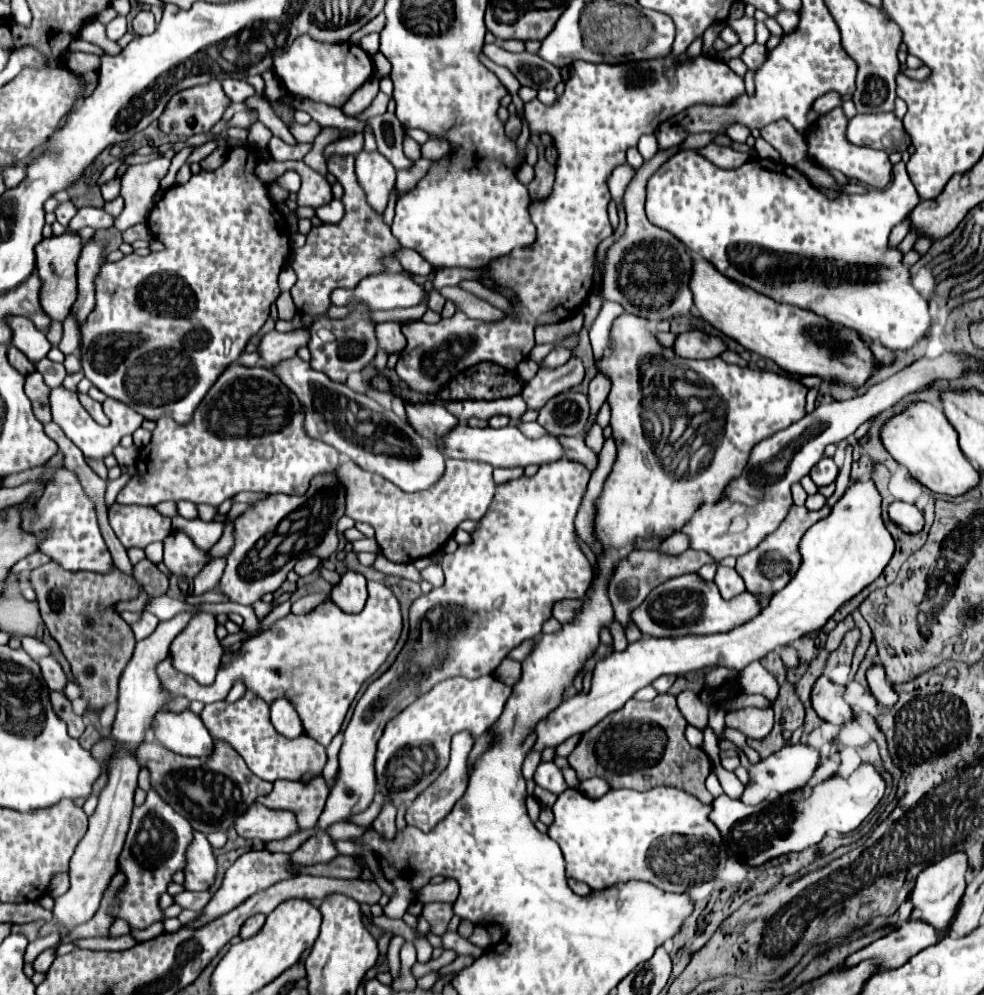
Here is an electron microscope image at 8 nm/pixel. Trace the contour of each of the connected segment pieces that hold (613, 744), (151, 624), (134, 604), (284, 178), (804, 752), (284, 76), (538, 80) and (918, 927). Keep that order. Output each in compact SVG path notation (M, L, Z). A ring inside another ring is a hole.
M658 694L650 702L628 700L620 710L608 714L592 730L584 732L580 744L568 756L578 780L602 776L612 788L650 790L656 786L676 786L694 794L704 804L712 804L714 796L706 790L704 780L710 774L712 762L702 748L692 748L684 736L684 716L672 694Z
M143 612L140 622L132 626L132 632L134 632L136 640L142 640L142 638L150 636L156 626L158 626L158 618L153 614Z
M140 590L140 596L138 596L136 600L130 600L130 602L118 602L118 606L114 606L114 612L116 612L116 614L120 614L120 612L124 612L124 610L138 612L138 610L144 608L146 600L148 600L148 594L146 594L144 590Z
M288 170L276 178L276 184L289 193L297 193L300 190L300 176L294 170Z
M796 744L796 746L780 748L776 754L756 762L756 766L748 766L748 758L744 758L742 752L740 752L740 760L742 760L742 766L750 774L750 782L746 784L744 794L740 796L740 800L744 804L760 804L766 798L772 798L776 794L790 794L790 792L802 788L808 782L808 778L814 774L814 770L818 766L818 760L820 760L820 754L812 748L808 748L808 746Z
M300 36L294 40L288 52L274 58L274 72L290 94L300 94L310 100L342 108L346 100L370 78L372 58L352 42L322 44L310 36Z
M486 44L482 50L492 62L506 66L522 86L530 86L534 90L542 90L542 88L554 90L562 82L560 68L548 64L536 54L530 54L530 52L510 54L502 50L498 44Z
M912 916L906 926L892 930L888 936L872 942L870 946L848 956L846 966L854 966L862 960L874 958L886 970L900 968L900 964L908 962L908 958L912 958L914 954L918 954L920 950L924 950L936 942L938 942L936 930L932 930L932 926L928 926L928 922L920 922L920 918Z

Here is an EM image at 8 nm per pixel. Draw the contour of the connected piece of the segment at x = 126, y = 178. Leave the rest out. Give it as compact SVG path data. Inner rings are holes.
M164 155L155 158L147 163L131 165L121 178L120 196L124 198L124 209L114 222L114 228L126 230L128 226L146 222L150 210L154 207L153 197L159 189L160 180L167 174L171 165L171 159Z

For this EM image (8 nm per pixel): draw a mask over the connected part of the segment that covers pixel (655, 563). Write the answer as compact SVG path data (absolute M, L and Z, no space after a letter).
M688 548L682 554L662 554L660 550L638 550L636 554L630 554L626 560L620 562L620 566L616 566L612 578L610 578L610 588L612 590L612 606L614 606L614 620L618 620L622 626L628 624L630 614L636 606L640 606L640 602L644 602L644 598L660 584L664 584L670 578L688 574L688 572L698 572L704 564L712 564L716 562L712 556L692 550Z

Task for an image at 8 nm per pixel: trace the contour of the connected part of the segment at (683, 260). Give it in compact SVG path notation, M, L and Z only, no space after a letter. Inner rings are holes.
M680 148L660 150L652 160L644 162L624 192L624 206L628 214L628 228L624 236L610 246L606 258L606 270L602 280L602 298L618 302L626 312L648 318L652 322L670 320L674 316L686 316L692 310L692 292L688 280L692 274L692 258L684 244L670 232L654 226L644 212L646 182L652 172L672 158Z

